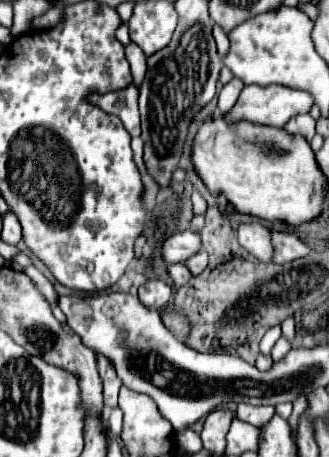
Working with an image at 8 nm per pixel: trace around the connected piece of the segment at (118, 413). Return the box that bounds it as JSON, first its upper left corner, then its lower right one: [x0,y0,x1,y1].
[108,407,123,437]

